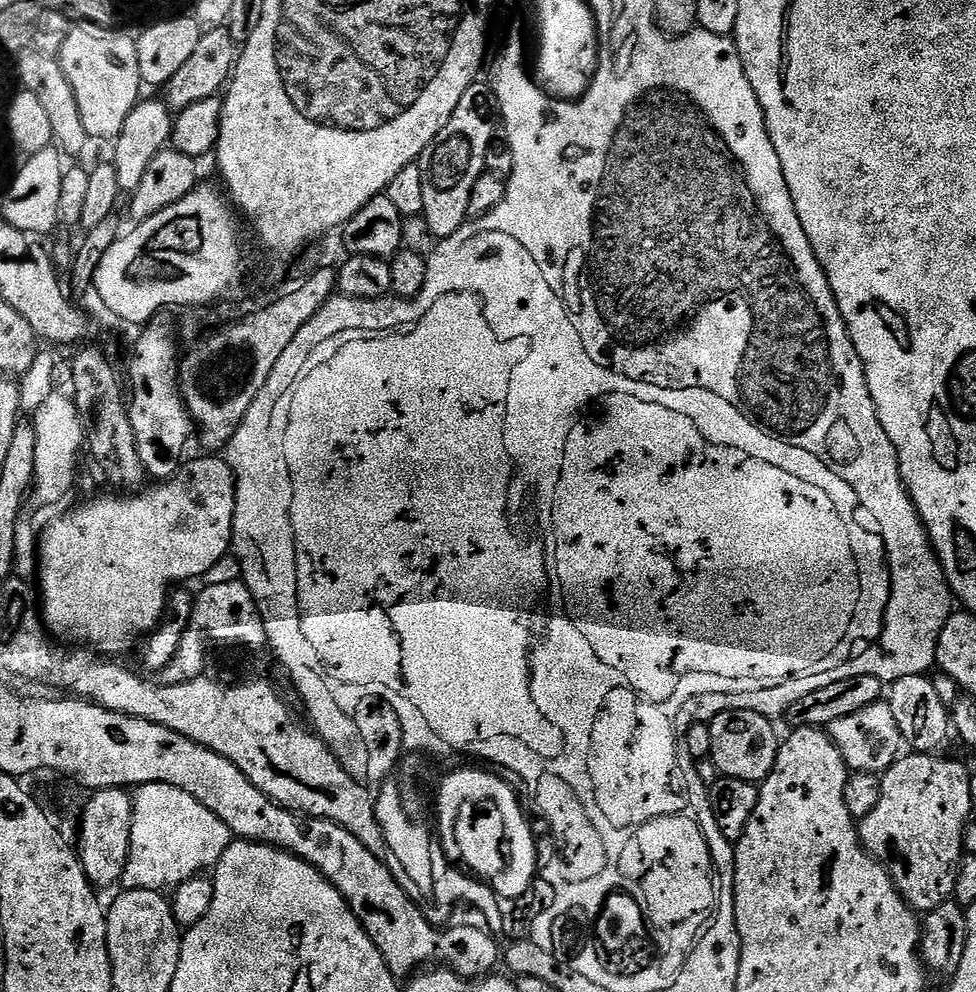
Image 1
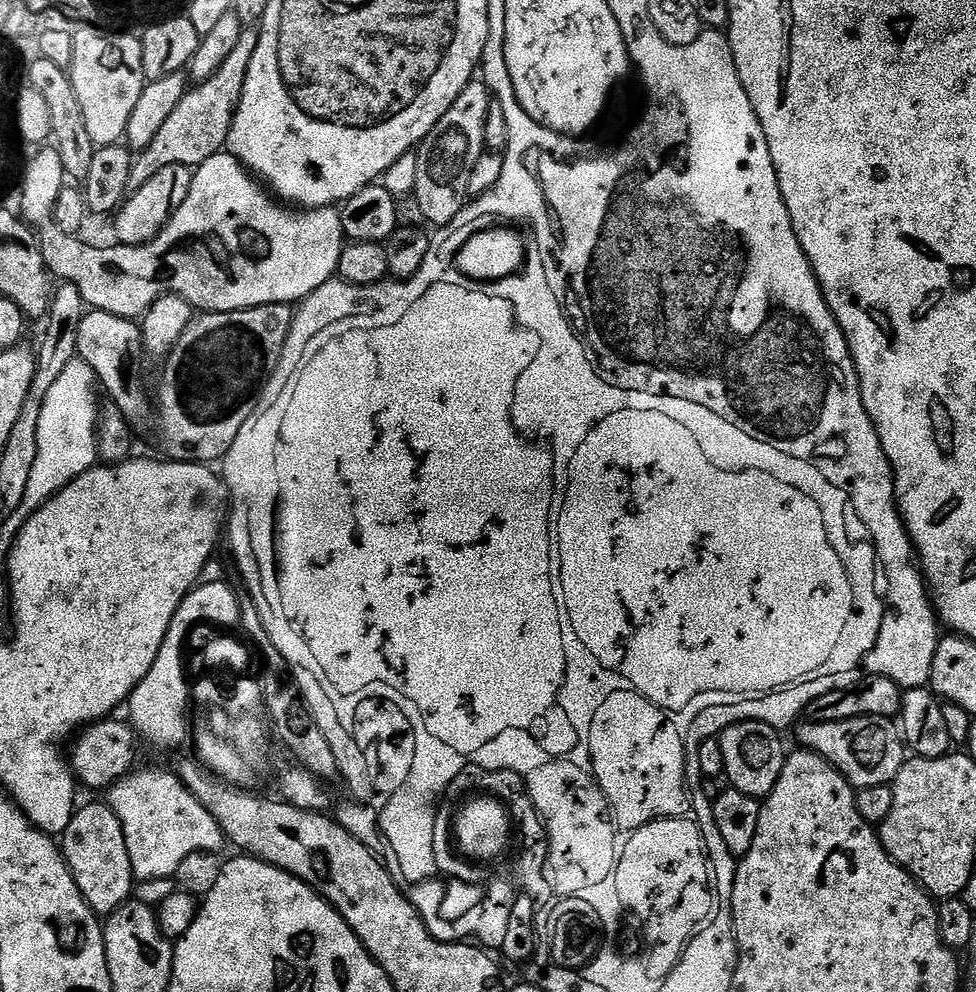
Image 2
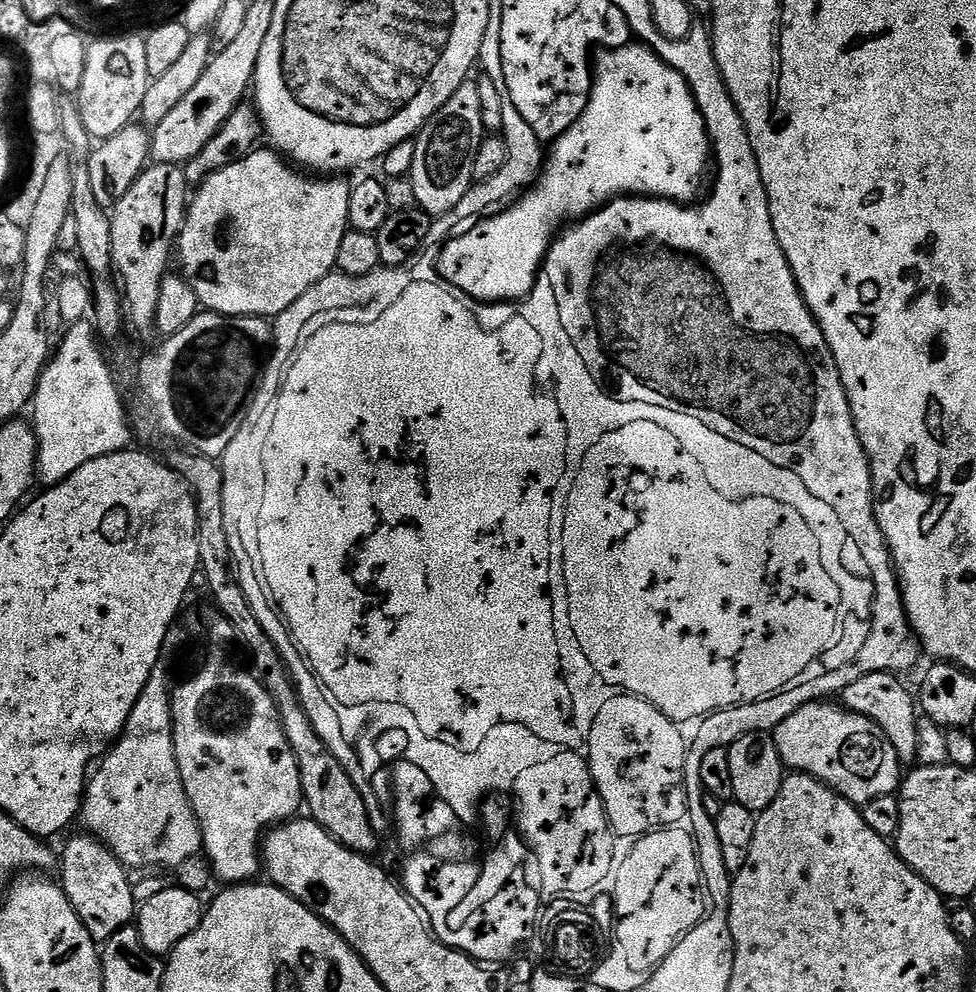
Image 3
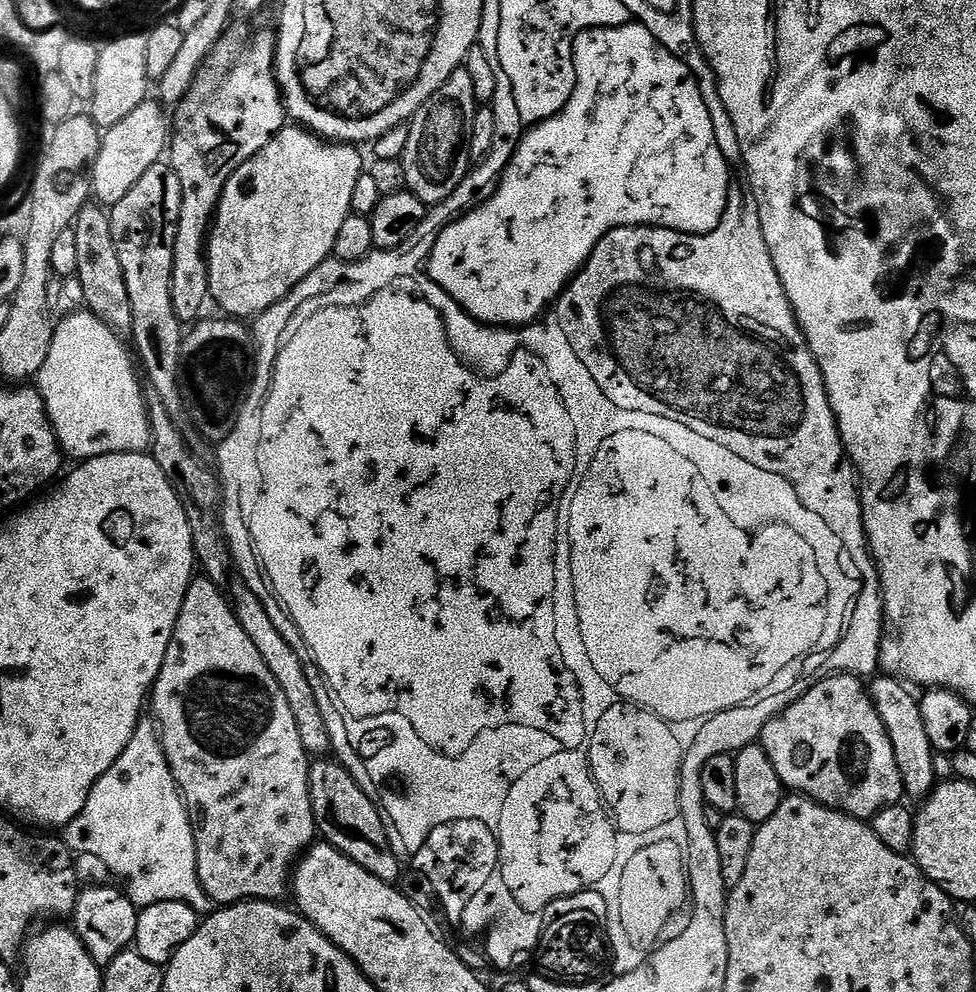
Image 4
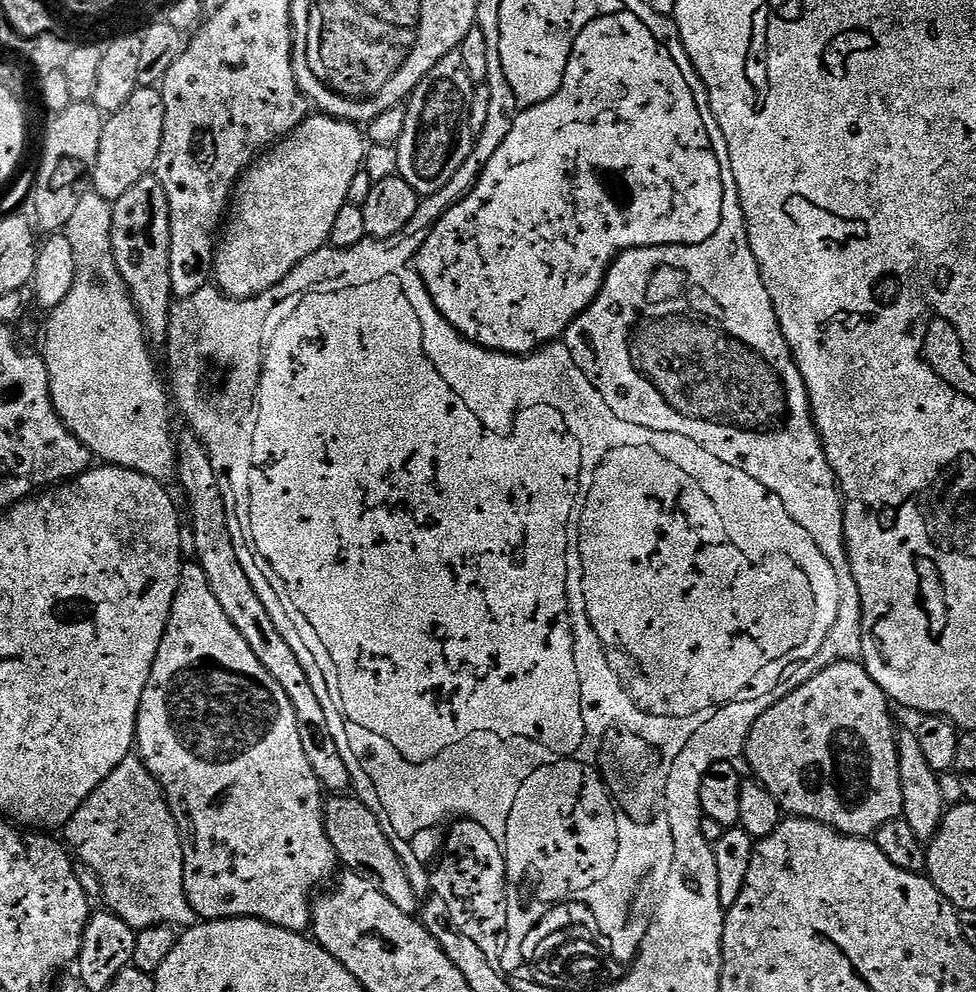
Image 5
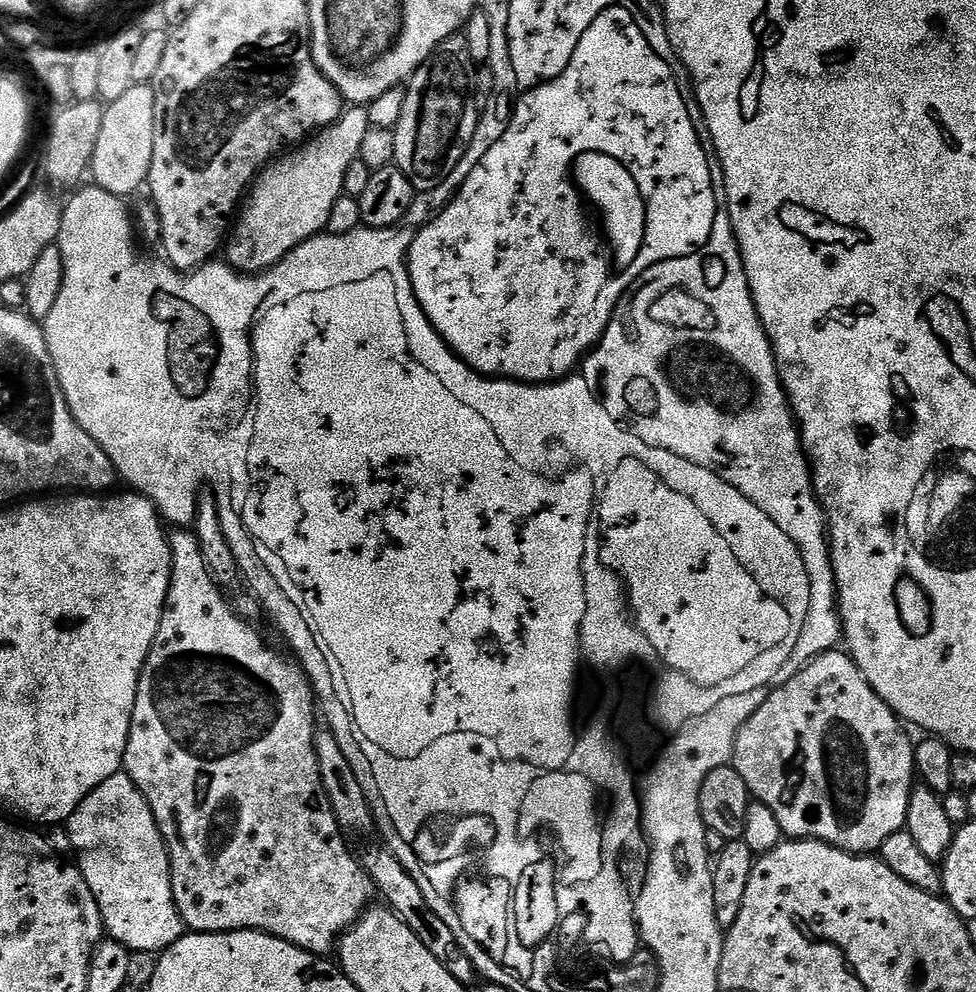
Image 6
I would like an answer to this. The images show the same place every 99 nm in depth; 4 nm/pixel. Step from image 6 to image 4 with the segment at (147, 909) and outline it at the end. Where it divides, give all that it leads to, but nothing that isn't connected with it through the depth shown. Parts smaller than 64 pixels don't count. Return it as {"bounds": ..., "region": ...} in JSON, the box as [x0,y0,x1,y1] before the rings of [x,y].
{"bounds":[62,719,214,918],"region":[[[141,719],[140,725],[134,730],[134,738],[130,738],[126,750],[122,750],[122,754],[118,754],[118,762],[114,762],[114,766],[110,766],[110,770],[106,770],[106,774],[102,774],[102,778],[98,778],[98,782],[90,790],[90,798],[86,798],[86,806],[82,806],[82,814],[78,814],[78,818],[74,818],[62,829],[62,839],[73,853],[84,856],[93,856],[96,860],[101,860],[114,875],[120,880],[128,883],[126,887],[126,895],[132,899],[137,909],[150,907],[152,903],[170,902],[177,900],[185,903],[193,908],[200,918],[211,916],[214,911],[212,899],[206,894],[206,890],[202,890],[200,879],[198,878],[198,870],[196,869],[196,830],[192,823],[192,819],[188,816],[188,808],[184,805],[184,799],[180,796],[180,788],[174,782],[174,774],[170,770],[170,766],[166,762],[166,756],[160,745],[159,731],[151,719]]]}

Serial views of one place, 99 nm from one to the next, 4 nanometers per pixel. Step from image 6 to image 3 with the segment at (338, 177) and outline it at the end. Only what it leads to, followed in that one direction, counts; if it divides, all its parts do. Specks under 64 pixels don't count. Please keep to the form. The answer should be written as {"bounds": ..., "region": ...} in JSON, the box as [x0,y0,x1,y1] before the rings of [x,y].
{"bounds":[179,150,352,316],"region":[[[253,150],[200,181],[180,228],[179,271],[190,282],[201,309],[223,316],[281,316],[306,290],[332,275],[338,246],[350,231],[348,211],[352,190],[349,181],[344,181],[347,179],[317,178],[293,166],[275,150],[260,151]]]}

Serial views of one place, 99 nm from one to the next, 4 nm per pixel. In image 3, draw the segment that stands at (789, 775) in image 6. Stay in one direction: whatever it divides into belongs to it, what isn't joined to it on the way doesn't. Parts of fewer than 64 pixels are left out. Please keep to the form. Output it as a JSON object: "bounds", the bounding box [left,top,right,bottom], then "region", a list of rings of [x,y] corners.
{"bounds":[774,702,902,806],"region":[[[832,702],[803,704],[774,729],[778,754],[785,769],[792,772],[805,772],[857,806],[869,804],[874,798],[893,795],[902,783],[902,765],[884,731],[870,717],[849,712],[839,703],[828,703]]]}

